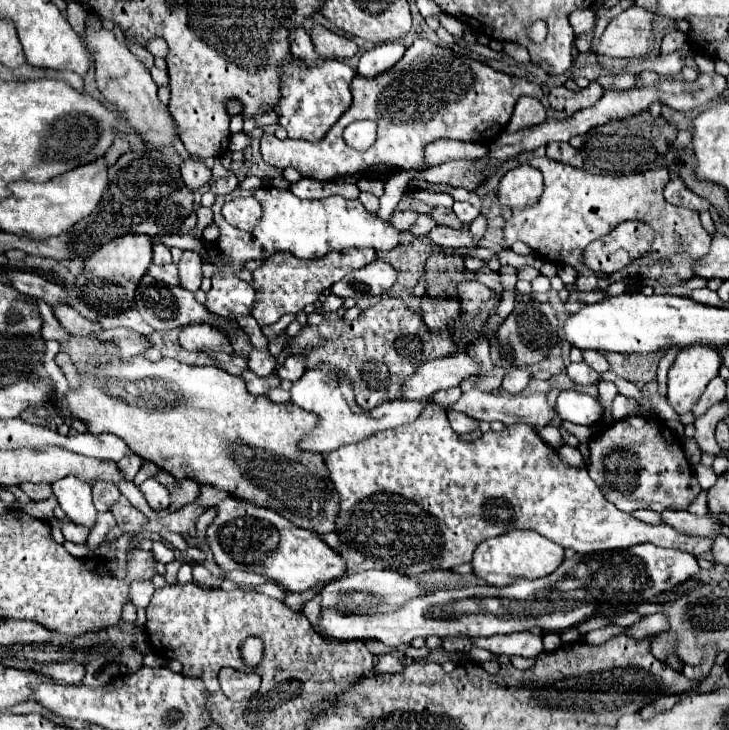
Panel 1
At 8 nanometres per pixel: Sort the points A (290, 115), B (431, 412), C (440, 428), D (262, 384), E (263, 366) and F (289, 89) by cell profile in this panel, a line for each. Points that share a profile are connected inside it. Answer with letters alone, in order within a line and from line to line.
A F
B C
D
E

